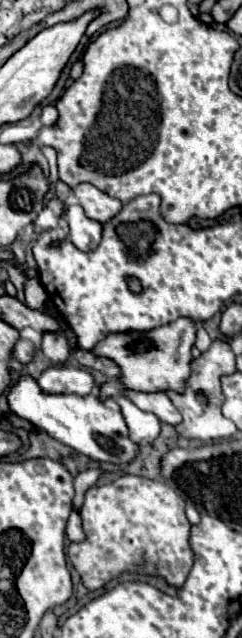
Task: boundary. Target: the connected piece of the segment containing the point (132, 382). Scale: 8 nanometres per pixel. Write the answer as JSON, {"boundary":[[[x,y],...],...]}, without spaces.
{"boundary":[[[176,320],[172,324],[148,330],[148,332],[114,332],[108,334],[104,340],[100,340],[92,352],[100,358],[108,358],[116,362],[120,368],[120,376],[106,380],[100,390],[98,398],[116,398],[124,396],[128,390],[136,392],[168,392],[174,390],[178,394],[184,392],[186,380],[190,376],[190,350],[196,340],[196,328],[192,320]]]}

